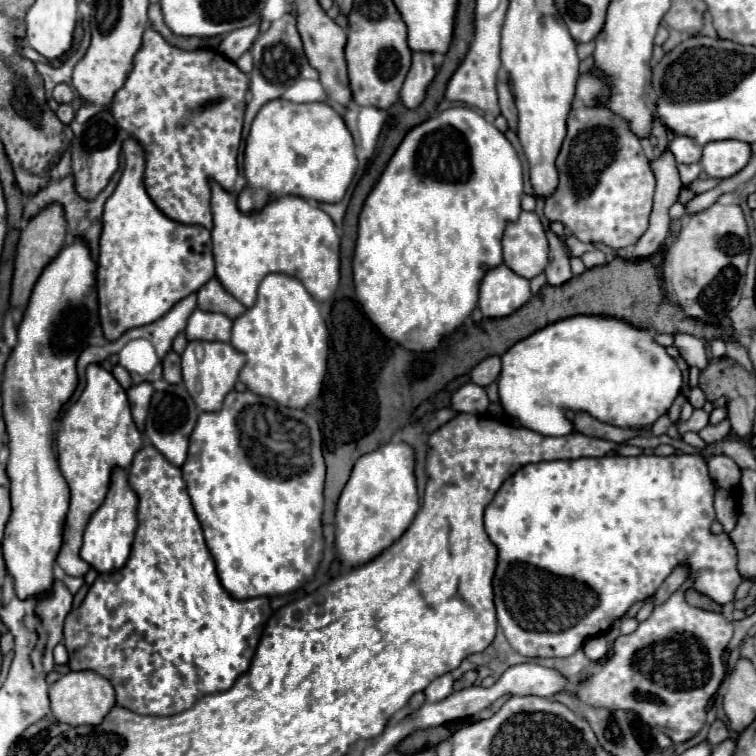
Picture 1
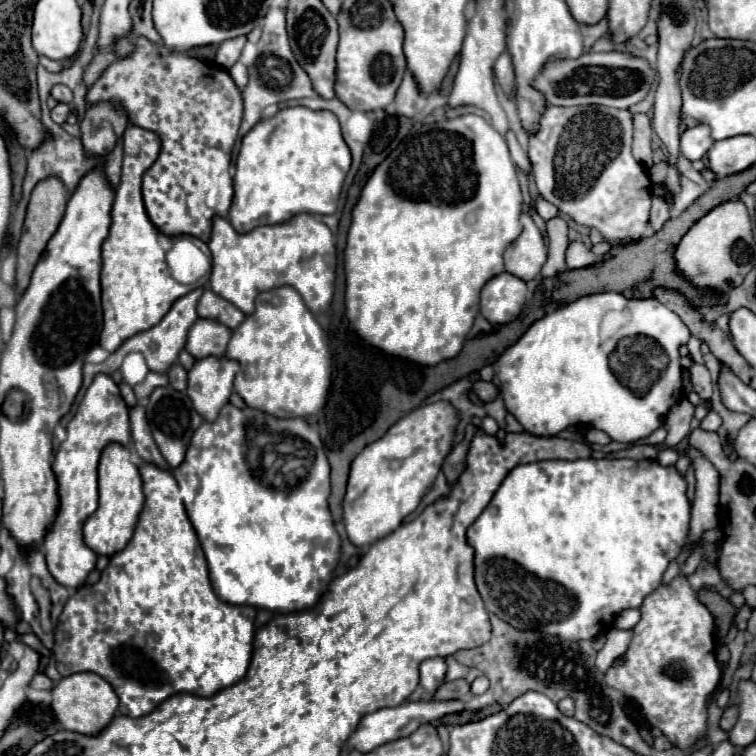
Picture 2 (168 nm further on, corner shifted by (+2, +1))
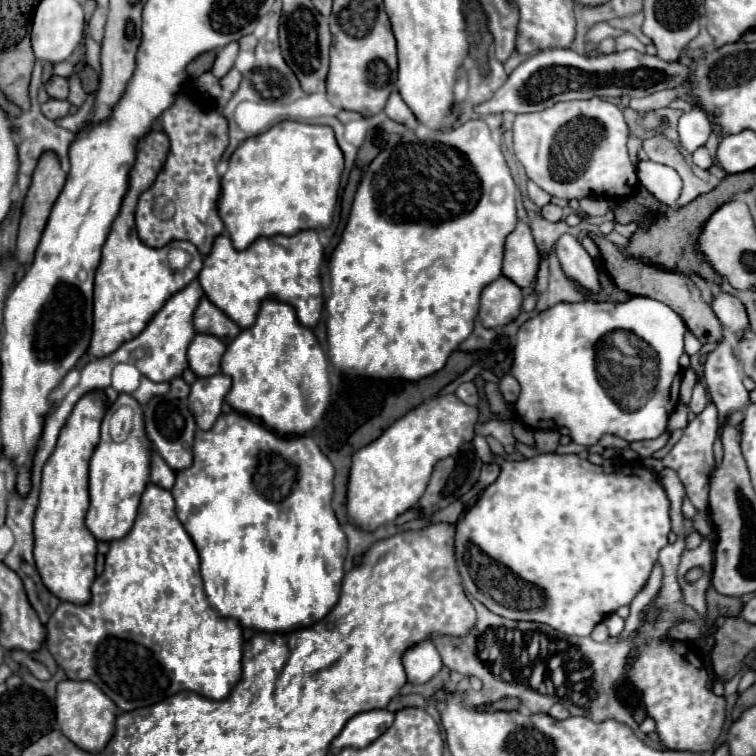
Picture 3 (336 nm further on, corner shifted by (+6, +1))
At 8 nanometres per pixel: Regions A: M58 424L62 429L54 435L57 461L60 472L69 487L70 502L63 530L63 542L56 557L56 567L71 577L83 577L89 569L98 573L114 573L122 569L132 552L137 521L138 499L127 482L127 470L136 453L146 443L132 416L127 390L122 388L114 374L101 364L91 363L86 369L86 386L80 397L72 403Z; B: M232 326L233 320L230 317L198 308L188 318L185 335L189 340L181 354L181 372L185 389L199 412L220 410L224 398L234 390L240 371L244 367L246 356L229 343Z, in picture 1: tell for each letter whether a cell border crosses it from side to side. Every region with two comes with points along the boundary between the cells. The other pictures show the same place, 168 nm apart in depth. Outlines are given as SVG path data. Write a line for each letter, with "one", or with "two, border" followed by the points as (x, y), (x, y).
A: two, border (126, 470), (116, 468), (111, 473), (103, 501), (84, 527), (78, 554), (90, 568)
B: two, border (189, 340), (222, 340), (228, 342)

